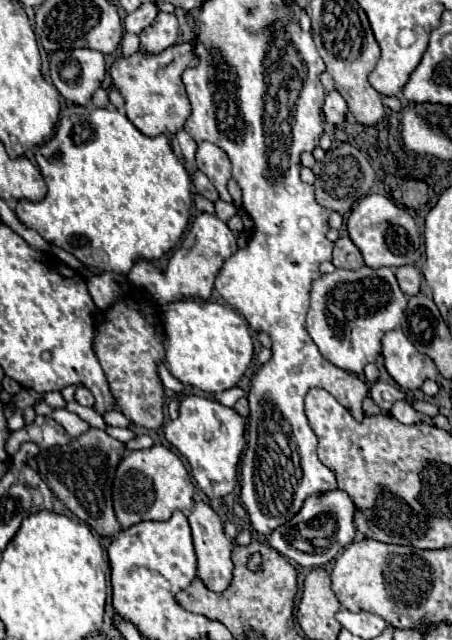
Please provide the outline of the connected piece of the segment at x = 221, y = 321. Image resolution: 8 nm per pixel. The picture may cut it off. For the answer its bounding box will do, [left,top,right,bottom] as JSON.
[160,300,254,392]

